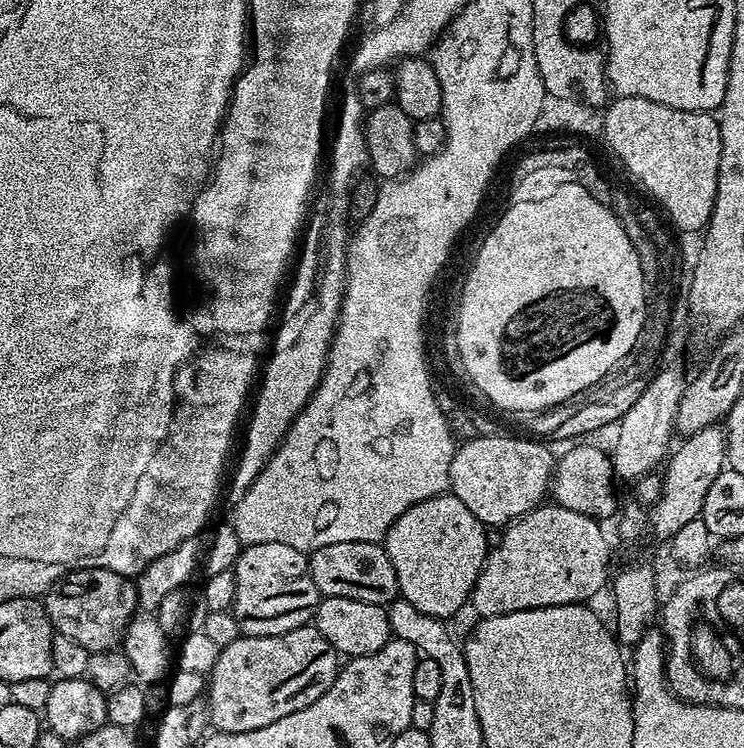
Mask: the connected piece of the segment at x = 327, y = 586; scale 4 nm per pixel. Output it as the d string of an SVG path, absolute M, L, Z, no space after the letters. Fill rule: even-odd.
M333 542L331 546L322 546L308 556L308 569L310 578L314 578L314 586L318 586L321 597L354 598L358 602L387 606L400 595L398 574L394 574L394 566L386 554L383 543L380 542Z

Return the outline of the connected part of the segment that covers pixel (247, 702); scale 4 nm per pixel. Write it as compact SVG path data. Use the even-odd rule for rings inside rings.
M315 626L273 636L241 634L220 650L218 662L206 680L206 703L211 727L218 732L262 730L286 714L306 710L336 680L341 657Z

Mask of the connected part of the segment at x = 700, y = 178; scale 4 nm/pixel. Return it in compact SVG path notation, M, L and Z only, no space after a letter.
M616 96L603 112L606 138L628 159L636 177L643 178L654 194L661 194L673 213L671 223L684 232L707 228L720 169L719 119L710 112L674 110L641 96Z

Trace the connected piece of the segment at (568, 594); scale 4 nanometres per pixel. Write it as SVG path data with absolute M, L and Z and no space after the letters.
M545 502L512 521L489 551L472 591L470 608L483 618L591 601L591 596L603 588L605 591L610 580L608 540L600 526L599 519L555 502Z

